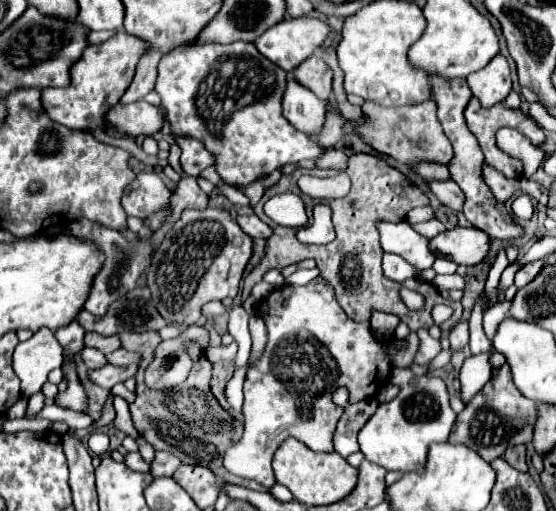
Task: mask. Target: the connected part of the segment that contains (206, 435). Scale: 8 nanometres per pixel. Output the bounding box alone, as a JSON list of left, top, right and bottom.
[119,331,267,491]

